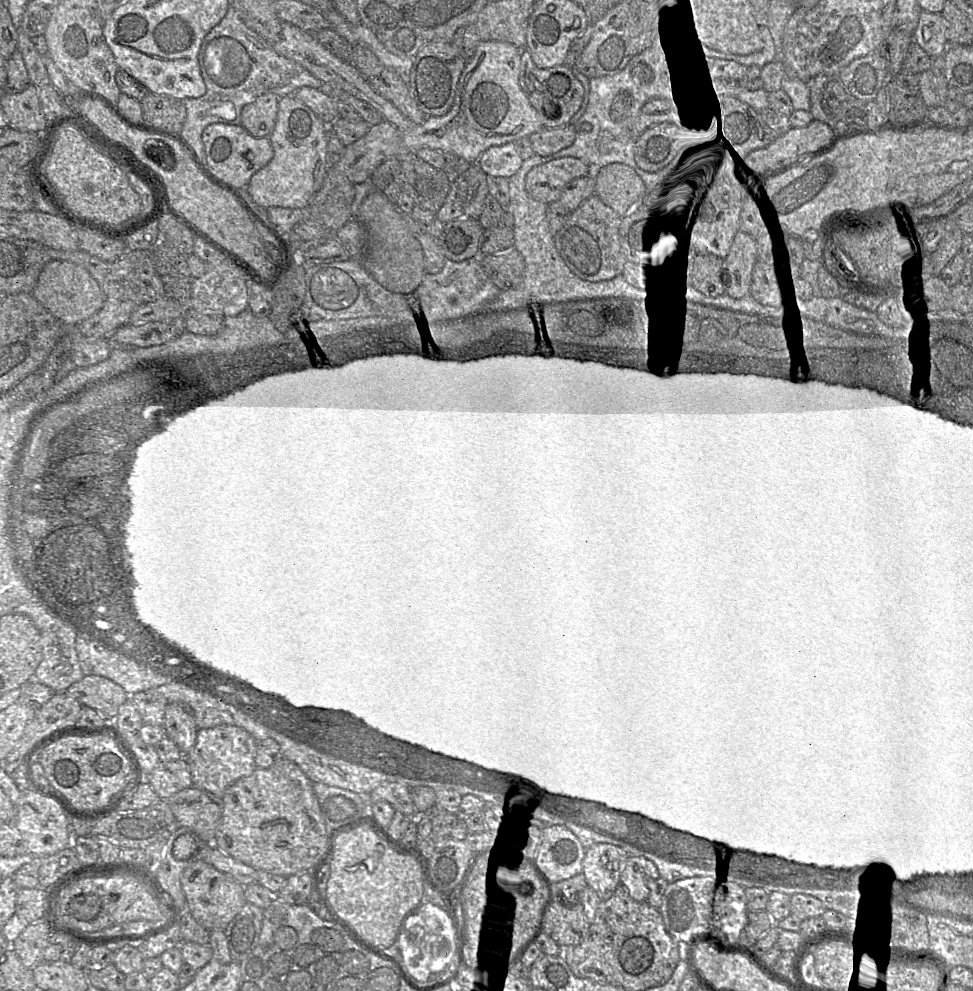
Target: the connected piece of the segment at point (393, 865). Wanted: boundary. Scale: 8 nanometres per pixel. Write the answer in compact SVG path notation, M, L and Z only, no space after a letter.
M363 826L336 839L330 865L325 896L335 914L375 947L395 949L404 921L424 901L427 880L422 864L399 854L383 836Z

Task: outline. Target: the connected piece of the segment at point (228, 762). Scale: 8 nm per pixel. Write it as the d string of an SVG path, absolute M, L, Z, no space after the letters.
M221 725L198 730L194 747L184 755L195 787L222 797L226 789L256 769L257 741L245 730L232 725Z

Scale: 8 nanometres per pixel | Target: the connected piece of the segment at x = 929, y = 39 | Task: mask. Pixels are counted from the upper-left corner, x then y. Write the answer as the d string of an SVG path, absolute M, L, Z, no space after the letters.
M921 11L913 32L914 41L931 57L943 55L950 45L946 38L946 21L941 13Z

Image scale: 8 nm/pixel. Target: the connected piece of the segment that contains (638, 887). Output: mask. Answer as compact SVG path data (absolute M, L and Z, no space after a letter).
M629 856L620 875L623 885L631 898L645 902L653 883L660 877L656 866L641 856Z

